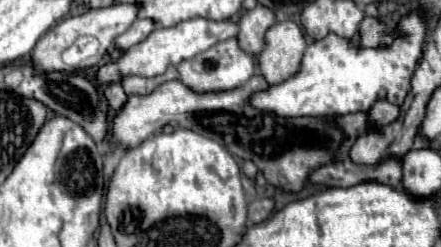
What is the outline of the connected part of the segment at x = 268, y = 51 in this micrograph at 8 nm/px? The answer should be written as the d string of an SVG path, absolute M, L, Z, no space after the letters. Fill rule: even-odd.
M281 21L265 35L267 47L259 53L259 71L269 85L277 85L299 73L307 49L305 31L295 21Z

